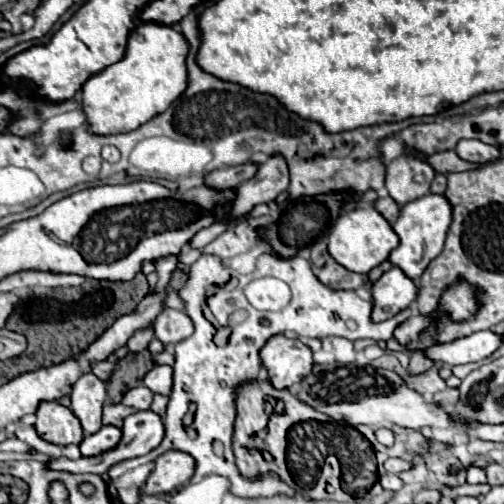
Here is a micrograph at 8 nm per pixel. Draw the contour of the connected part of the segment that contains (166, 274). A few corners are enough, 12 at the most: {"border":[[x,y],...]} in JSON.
{"border":[[178,254],[154,262],[160,280],[152,288],[154,294],[168,286],[176,270]]}

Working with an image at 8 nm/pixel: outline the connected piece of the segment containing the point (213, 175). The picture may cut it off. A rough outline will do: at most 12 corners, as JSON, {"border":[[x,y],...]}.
{"border":[[254,164],[218,168],[206,174],[212,190],[232,190],[256,174]]}

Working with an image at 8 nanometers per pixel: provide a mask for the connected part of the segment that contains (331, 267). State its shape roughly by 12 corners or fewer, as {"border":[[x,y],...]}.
{"border":[[328,260],[318,280],[332,290],[356,290],[368,284],[356,274]]}

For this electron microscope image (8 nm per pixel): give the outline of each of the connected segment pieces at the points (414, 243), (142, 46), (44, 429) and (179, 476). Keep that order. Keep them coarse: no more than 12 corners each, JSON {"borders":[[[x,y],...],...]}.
{"borders":[[[428,194],[400,208],[388,260],[418,280],[442,252],[450,202]],[[136,24],[80,88],[88,128],[130,132],[186,90],[188,42]],[[42,402],[38,436],[56,446],[80,444],[82,426],[70,408]],[[170,450],[154,460],[144,492],[174,492],[194,474],[194,458]]]}

